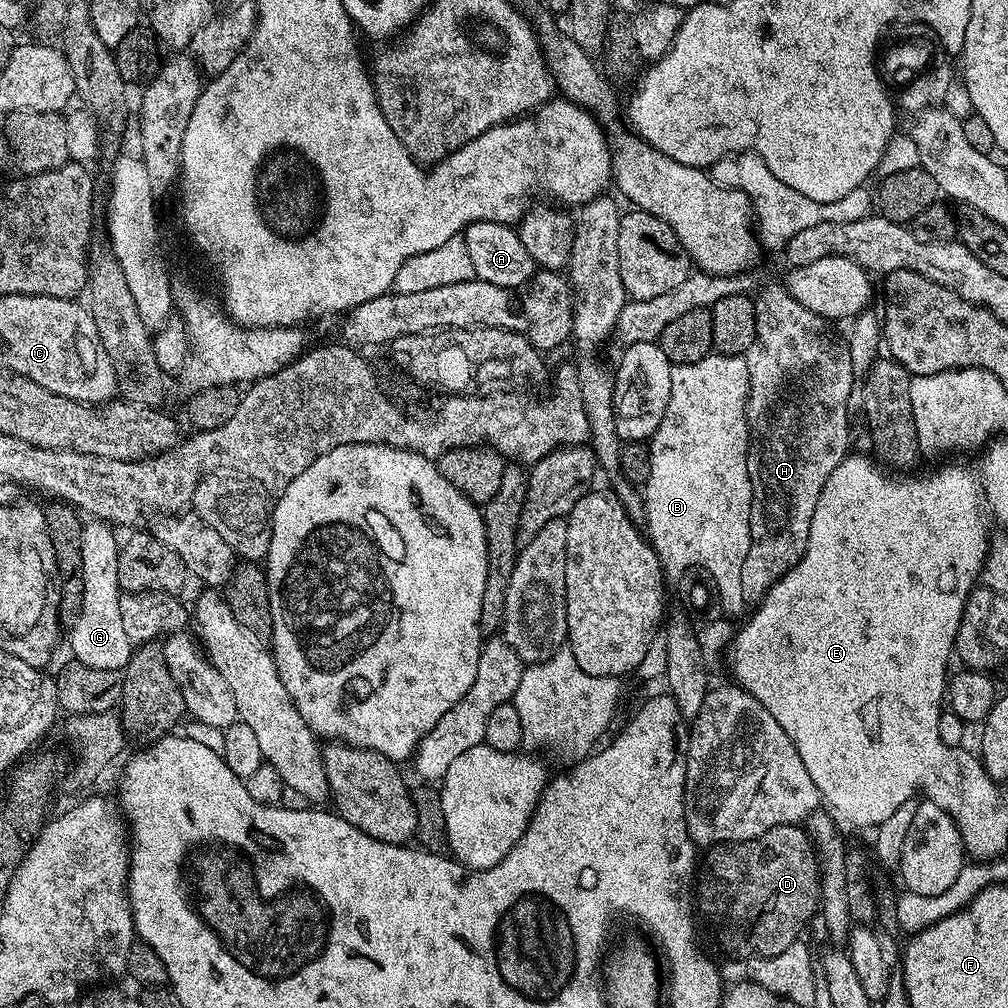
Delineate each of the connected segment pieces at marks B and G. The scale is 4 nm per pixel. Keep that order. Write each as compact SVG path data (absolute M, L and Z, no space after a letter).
M713 354L702 358L702 362L693 364L677 364L673 367L670 378L670 402L666 406L666 414L658 426L658 430L652 435L650 441L650 474L649 478L642 485L644 497L644 512L646 525L648 524L647 537L656 555L660 558L661 567L664 571L678 572L683 564L692 563L698 555L716 556L716 548L724 538L739 538L744 533L744 512L751 512L752 492L738 492L742 486L742 478L748 472L748 450L750 447L750 433L748 431L748 367L743 356L721 356Z
M92 522L85 527L82 534L82 610L78 622L70 629L72 652L75 663L94 666L97 670L121 671L130 662L134 645L126 638L122 626L120 593L118 582L118 554L121 541L111 532L113 529L104 522Z

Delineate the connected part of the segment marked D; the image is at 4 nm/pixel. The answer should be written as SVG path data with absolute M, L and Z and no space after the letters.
M783 824L782 826L774 826L774 830L766 830L766 834L762 834L761 836L759 836L758 838L754 838L753 840L738 840L731 844L713 844L705 852L708 853L706 853L705 856L703 853L702 867L699 869L698 879L695 881L694 884L694 900L695 903L698 905L699 915L702 917L702 920L702 915L704 915L705 922L708 923L710 927L712 927L712 932L714 935L716 935L716 940L718 943L720 943L720 948L722 951L729 952L729 954L732 956L737 956L737 958L740 959L741 962L747 962L757 956L773 956L774 954L782 954L782 950L786 950L786 946L795 944L801 939L800 931L802 931L803 928L811 922L812 915L817 915L820 906L820 862L816 858L816 847L812 845L812 840L810 839L810 837L808 837L807 831L805 831L805 829L801 827L800 824Z

